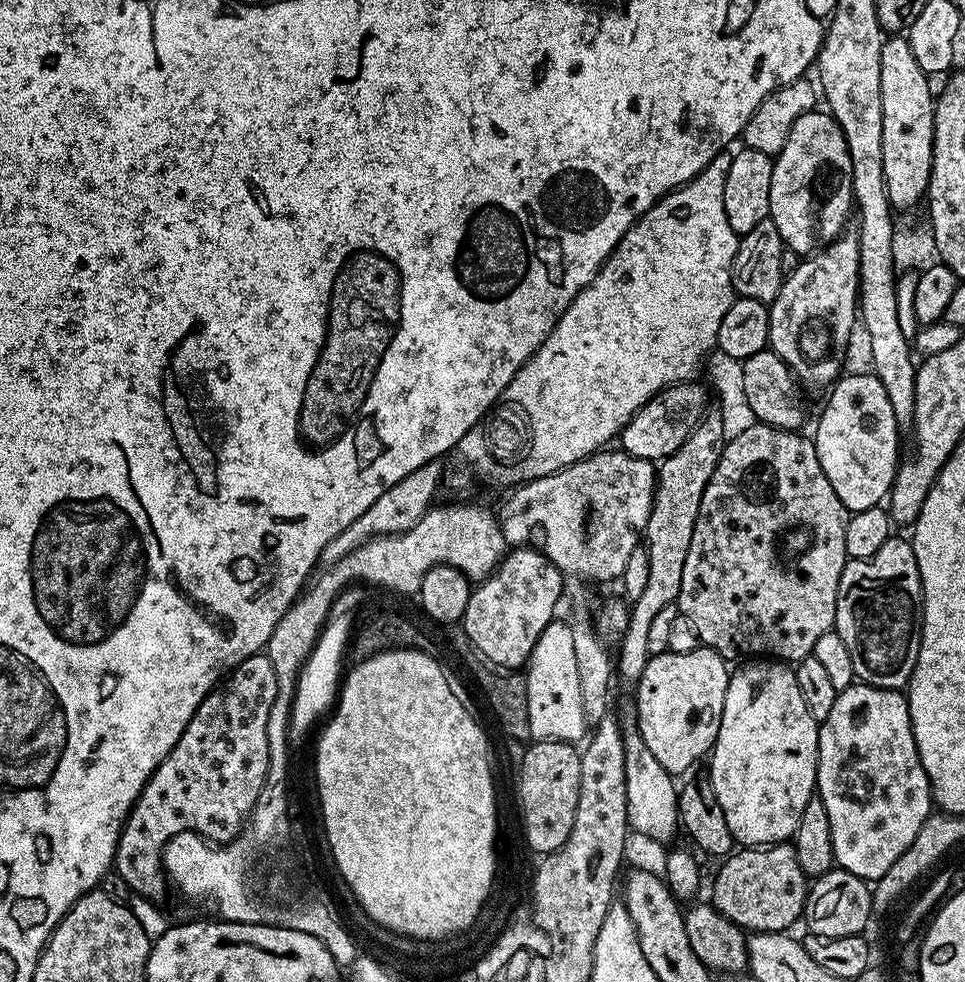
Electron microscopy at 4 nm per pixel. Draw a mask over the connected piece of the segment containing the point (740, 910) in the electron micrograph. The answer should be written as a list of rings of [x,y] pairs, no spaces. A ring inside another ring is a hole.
[[[788,842],[744,846],[739,850],[741,852],[733,851],[727,857],[729,860],[717,870],[712,880],[712,907],[749,933],[787,933],[791,929],[788,927],[805,915],[808,902],[810,880],[802,866],[798,866],[798,854]]]

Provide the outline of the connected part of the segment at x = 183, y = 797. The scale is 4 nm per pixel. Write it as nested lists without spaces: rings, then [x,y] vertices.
[[[267,654],[246,658],[223,682],[209,692],[190,718],[182,738],[170,754],[154,770],[142,794],[128,814],[128,820],[116,843],[114,870],[131,886],[137,897],[159,901],[164,892],[164,847],[183,832],[196,832],[206,840],[227,842],[235,840],[244,831],[252,808],[268,778],[268,723],[270,706],[278,694],[278,678],[274,678],[274,662]]]

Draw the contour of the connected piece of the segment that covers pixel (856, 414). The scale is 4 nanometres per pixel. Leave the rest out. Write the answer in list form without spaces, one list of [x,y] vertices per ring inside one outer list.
[[[871,371],[856,372],[853,376],[841,375],[828,393],[828,405],[816,424],[814,435],[818,462],[822,462],[822,470],[826,478],[830,478],[830,486],[834,486],[834,494],[842,498],[849,513],[870,510],[892,491],[902,456],[901,425],[894,418],[886,389]]]

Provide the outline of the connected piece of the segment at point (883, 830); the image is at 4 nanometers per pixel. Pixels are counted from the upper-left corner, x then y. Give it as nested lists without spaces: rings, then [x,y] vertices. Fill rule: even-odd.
[[[853,682],[846,690],[837,692],[834,707],[830,709],[830,714],[826,714],[824,720],[819,721],[819,726],[816,792],[826,806],[826,818],[830,818],[830,838],[834,842],[834,861],[850,874],[861,876],[866,882],[875,882],[882,878],[882,874],[886,874],[886,870],[890,870],[890,866],[894,866],[894,862],[898,862],[898,858],[902,858],[902,854],[906,854],[906,846],[914,842],[918,830],[922,830],[922,822],[926,822],[926,818],[934,811],[932,783],[928,781],[928,775],[920,761],[916,739],[912,733],[908,697],[903,691],[894,688],[875,688],[872,684]]]

